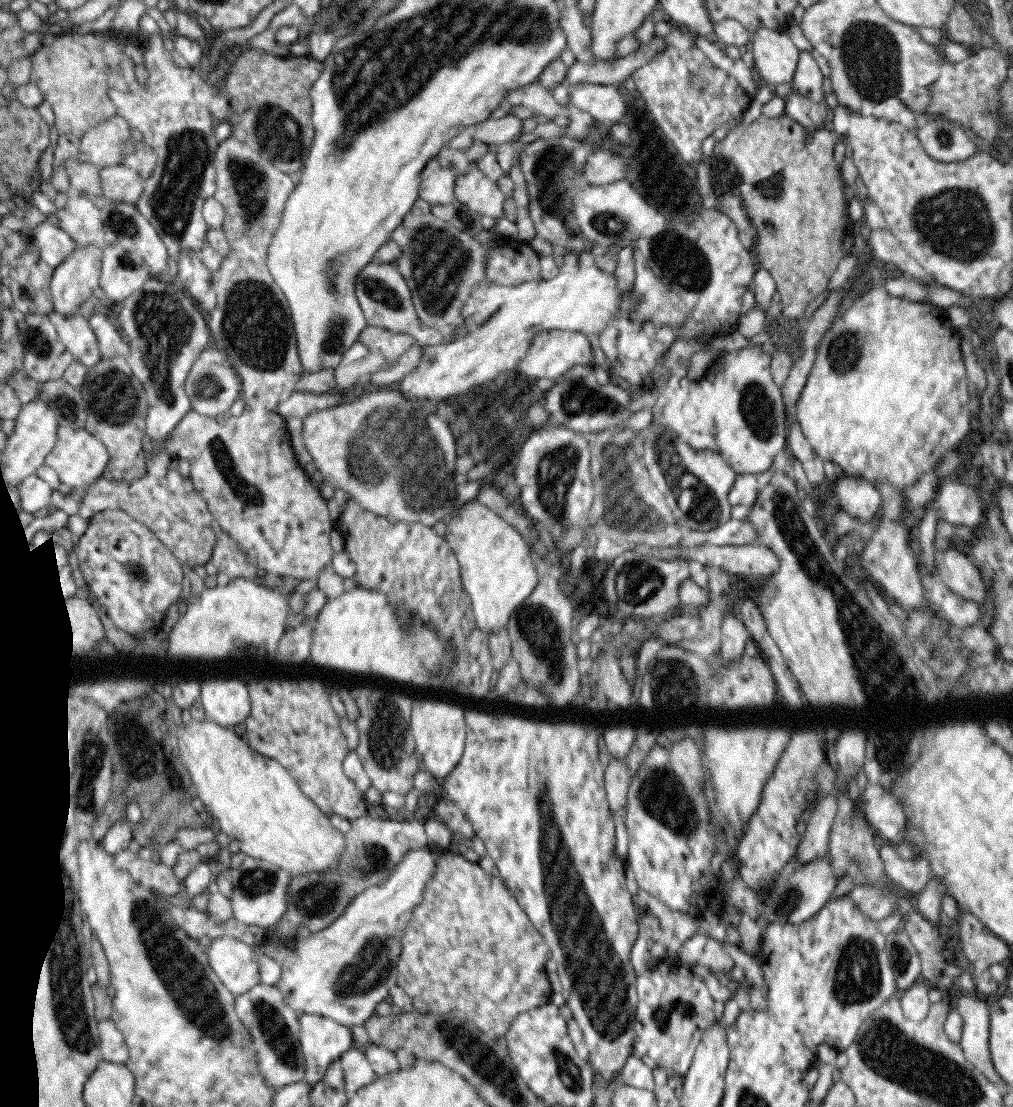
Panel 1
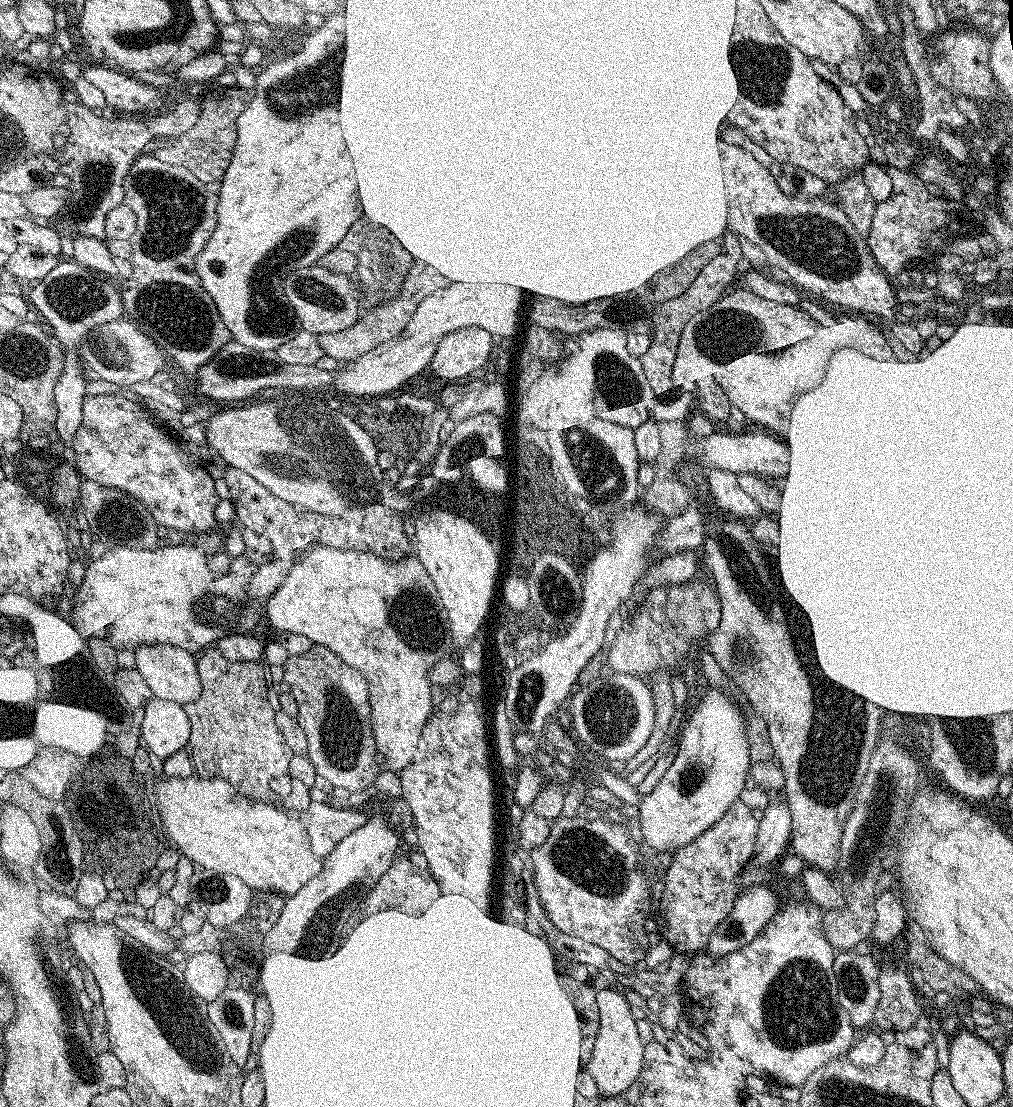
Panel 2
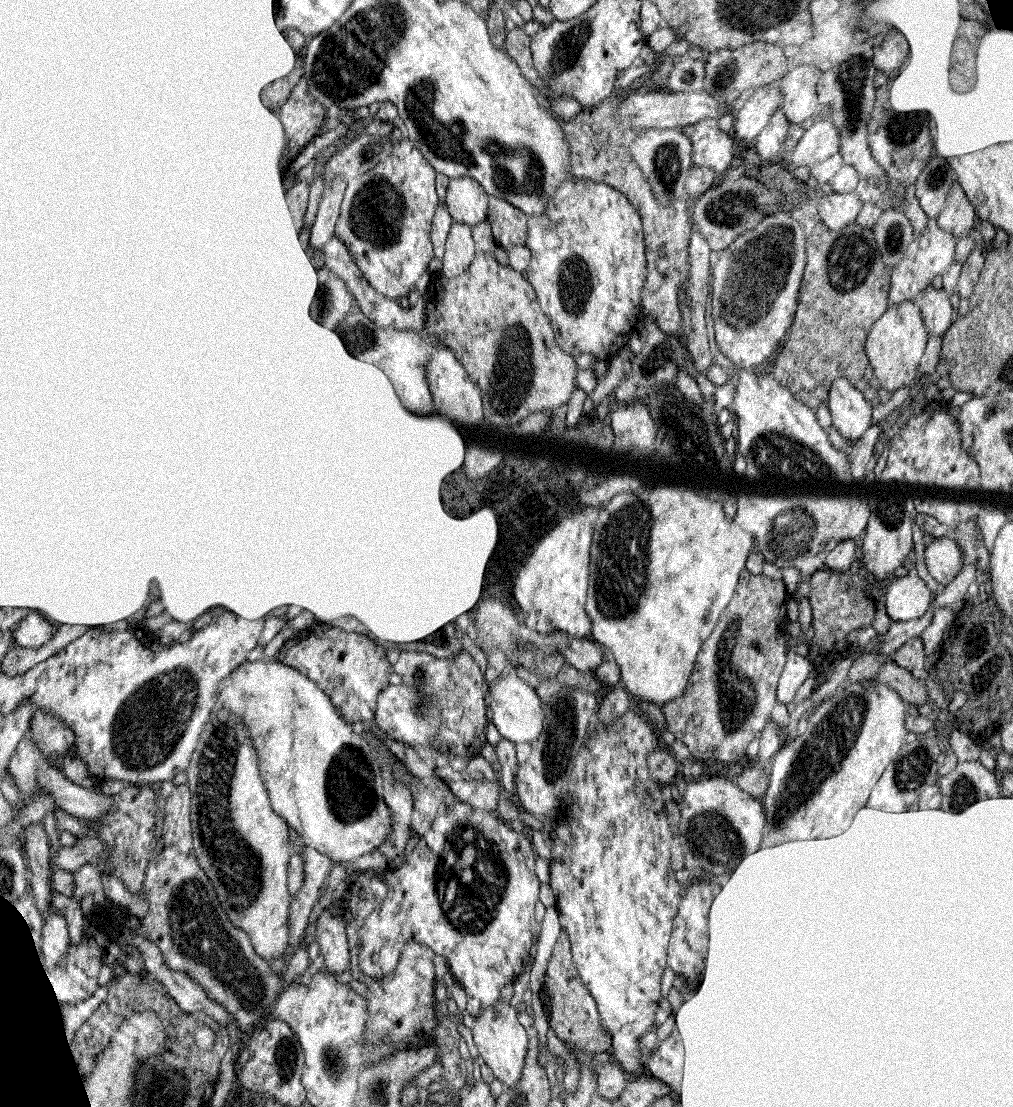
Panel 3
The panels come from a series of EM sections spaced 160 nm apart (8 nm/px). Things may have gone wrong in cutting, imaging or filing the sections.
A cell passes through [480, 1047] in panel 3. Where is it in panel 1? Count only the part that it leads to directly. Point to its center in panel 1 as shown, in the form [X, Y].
[704, 1087]

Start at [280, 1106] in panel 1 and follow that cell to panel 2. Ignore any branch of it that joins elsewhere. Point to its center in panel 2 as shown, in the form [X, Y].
[256, 1088]

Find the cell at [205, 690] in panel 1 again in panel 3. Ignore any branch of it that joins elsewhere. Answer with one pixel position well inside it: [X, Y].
[907, 594]

